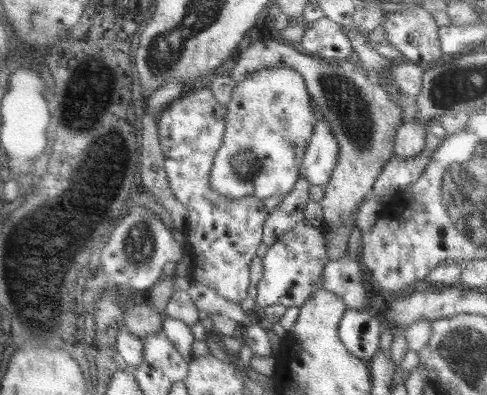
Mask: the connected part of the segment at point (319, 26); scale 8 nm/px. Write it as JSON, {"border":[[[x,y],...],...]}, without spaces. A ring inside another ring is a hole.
{"border":[[[323,18],[308,24],[307,29],[302,35],[302,40],[297,44],[299,51],[308,54],[309,56],[318,56],[319,59],[345,59],[352,52],[350,38],[345,34],[344,29],[338,23],[330,19]]]}

